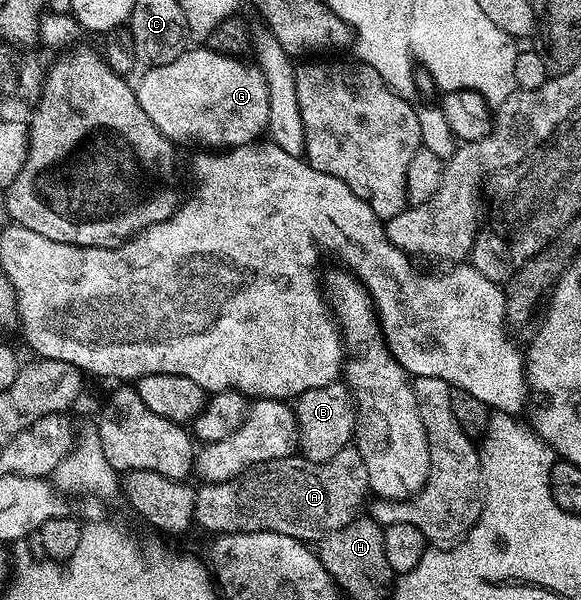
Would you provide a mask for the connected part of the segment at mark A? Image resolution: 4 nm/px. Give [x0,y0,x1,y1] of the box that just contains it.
[193,446,370,542]

